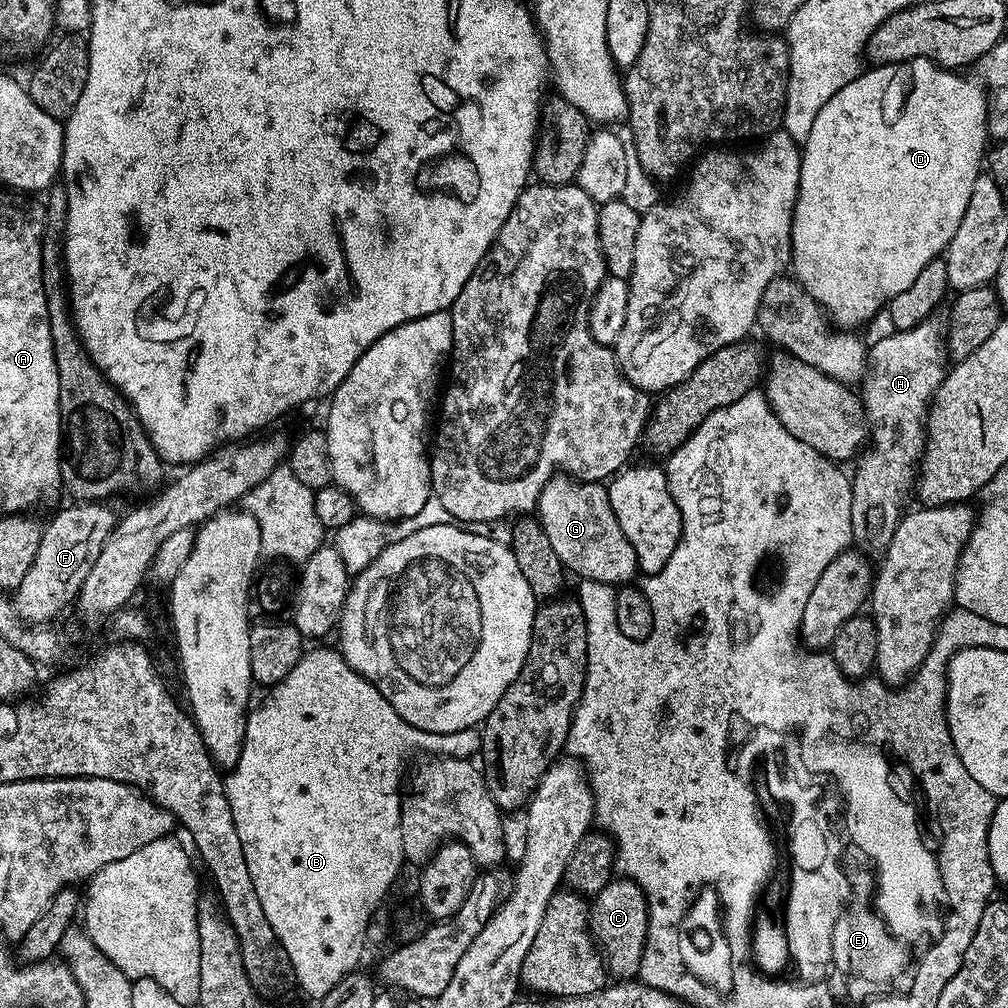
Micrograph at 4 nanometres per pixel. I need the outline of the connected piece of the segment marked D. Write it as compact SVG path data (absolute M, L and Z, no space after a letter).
M910 60L902 64L881 64L861 71L859 76L822 110L818 110L818 118L814 118L814 126L810 126L810 134L802 141L800 153L800 185L798 198L794 206L792 219L792 263L791 275L799 282L824 309L829 321L840 330L856 330L859 324L881 315L882 309L902 290L907 290L914 283L914 278L926 270L931 260L937 259L947 249L948 243L958 234L958 226L962 223L962 214L966 214L966 206L970 206L970 193L974 191L974 182L982 175L982 165L986 160L986 149L990 144L988 135L988 97L985 89L975 79L967 80L959 71L941 68L931 60Z

